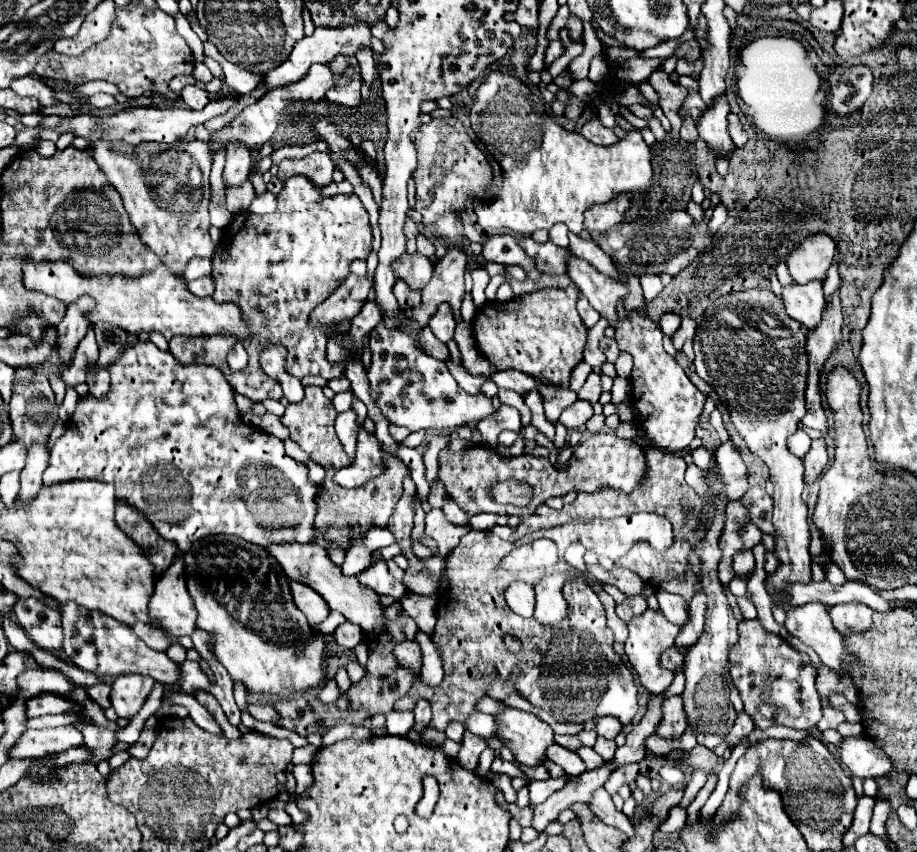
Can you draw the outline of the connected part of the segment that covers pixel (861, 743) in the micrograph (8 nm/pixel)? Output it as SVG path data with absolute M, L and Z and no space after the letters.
M856 736L856 738L844 738L840 746L840 760L848 766L850 774L856 778L886 778L888 772L894 770L892 760L888 754L878 748L868 736Z

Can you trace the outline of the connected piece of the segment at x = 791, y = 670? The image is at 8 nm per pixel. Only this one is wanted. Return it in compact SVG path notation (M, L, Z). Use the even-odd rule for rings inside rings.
M742 620L738 634L740 640L732 646L728 656L730 676L744 702L744 712L752 718L754 726L760 730L770 726L816 728L822 718L822 704L814 686L816 668L810 664L808 654L798 652L778 634L766 632L758 620Z

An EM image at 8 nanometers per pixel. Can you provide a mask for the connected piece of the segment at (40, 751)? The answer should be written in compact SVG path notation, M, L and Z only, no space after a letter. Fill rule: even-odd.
M76 724L48 730L26 730L24 736L10 750L10 758L42 758L54 752L66 752L68 748L80 746L80 730Z

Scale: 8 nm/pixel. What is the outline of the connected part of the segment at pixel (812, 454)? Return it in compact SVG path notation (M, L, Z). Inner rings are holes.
M824 438L812 440L812 446L810 446L810 450L806 452L806 456L802 458L802 462L804 462L804 468L806 468L806 472L804 472L804 482L810 484L810 482L814 482L814 480L822 474L822 470L826 468L826 444L824 444Z

